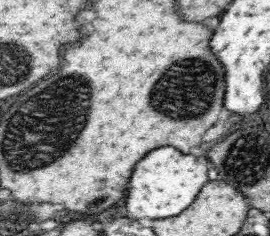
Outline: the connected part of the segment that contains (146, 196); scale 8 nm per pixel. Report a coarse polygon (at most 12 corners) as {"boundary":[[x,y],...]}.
{"boundary":[[149,151],[127,187],[128,217],[179,215],[207,183],[209,161]]}

